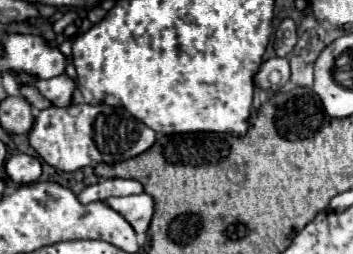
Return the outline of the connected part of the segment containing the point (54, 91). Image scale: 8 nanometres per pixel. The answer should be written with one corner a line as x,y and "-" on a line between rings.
18,72
16,80
18,80
18,84
32,84
32,86
36,86
36,90
44,98
48,98
54,106
70,106
72,104
72,96
74,96
76,84
66,74
54,76
50,80
42,80
38,76
32,76
32,74
26,74
26,72

